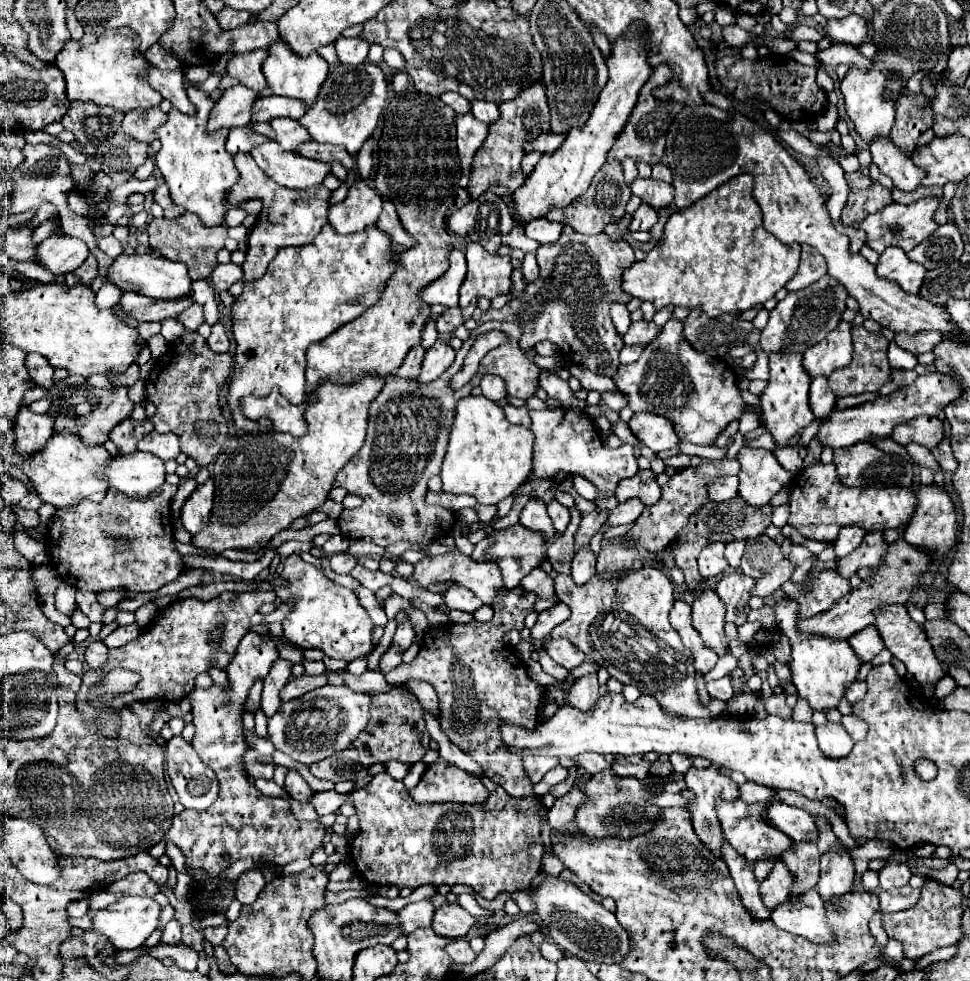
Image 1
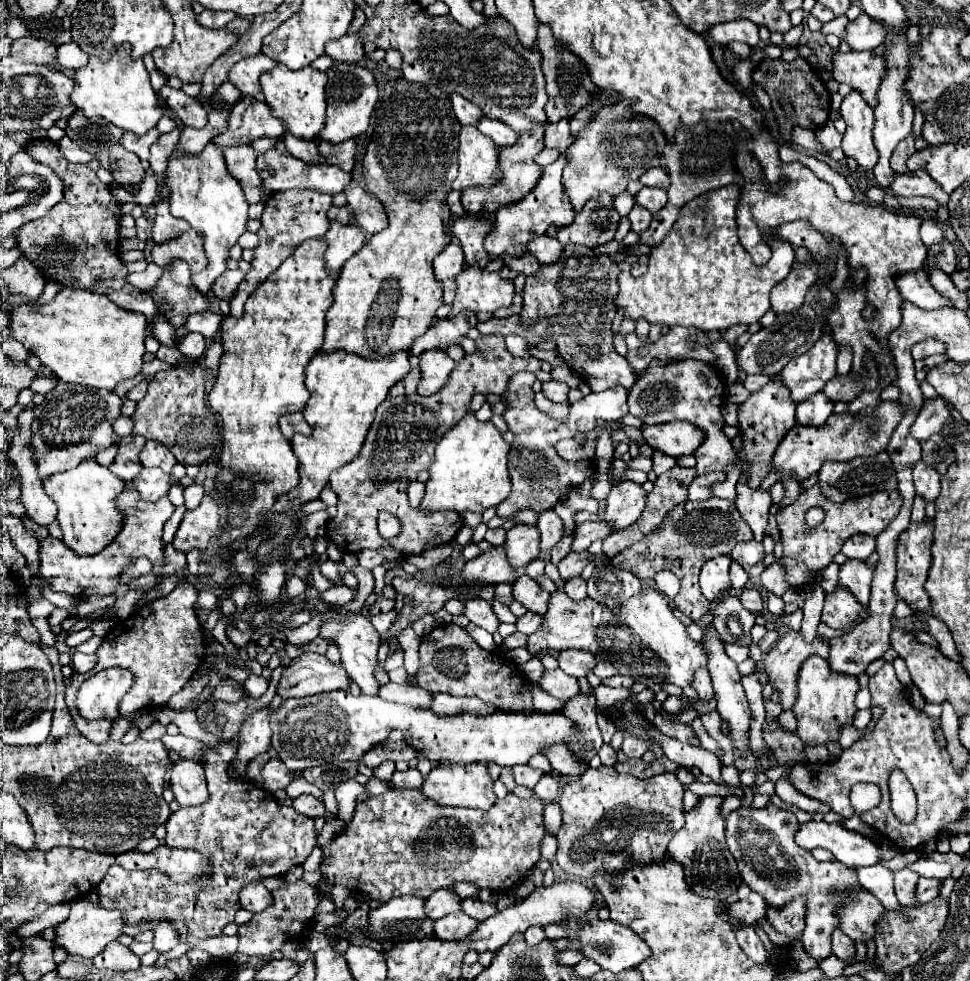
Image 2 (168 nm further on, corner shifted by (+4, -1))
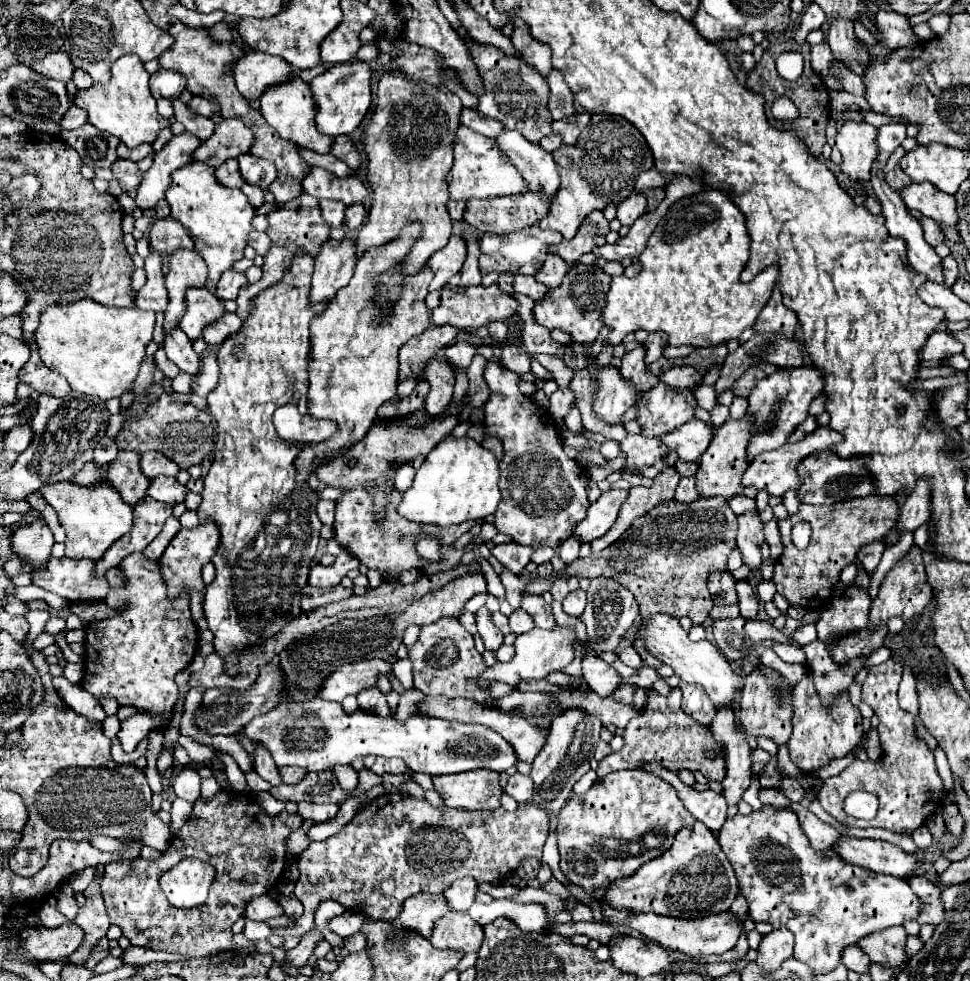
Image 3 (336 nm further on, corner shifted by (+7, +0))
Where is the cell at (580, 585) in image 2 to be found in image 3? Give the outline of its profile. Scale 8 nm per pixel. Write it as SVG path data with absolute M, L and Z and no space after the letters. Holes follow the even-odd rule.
M577 589L577 591L573 591L573 593L569 593L569 595L565 597L565 601L563 601L563 611L565 611L567 615L571 615L571 617L581 617L583 609L585 609L585 591Z

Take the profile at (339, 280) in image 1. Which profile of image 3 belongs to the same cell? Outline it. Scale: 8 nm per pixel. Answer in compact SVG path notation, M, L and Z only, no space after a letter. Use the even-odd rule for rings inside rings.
M299 249L293 257L289 271L283 279L269 289L261 291L251 301L249 317L243 321L241 333L237 337L227 337L217 353L217 363L221 367L219 385L207 397L209 413L215 417L219 425L217 447L213 455L213 465L205 477L205 489L201 493L203 501L197 509L201 521L207 517L215 519L221 531L221 545L223 545L223 559L213 561L217 569L215 581L207 587L203 611L213 631L215 651L225 657L227 673L237 673L237 653L245 647L257 643L261 637L271 637L281 631L289 619L301 615L299 599L301 589L307 585L309 565L315 557L317 543L319 543L319 529L321 521L317 517L315 505L317 495L305 483L305 495L291 495L297 487L295 481L295 467L293 459L299 455L297 445L289 445L289 441L281 441L273 429L273 413L279 405L291 403L293 395L299 395L299 413L307 413L307 361L309 361L309 321L313 315L321 313L327 301L309 301L311 289L311 275L313 275L313 257ZM273 515L287 515L287 521L271 521Z

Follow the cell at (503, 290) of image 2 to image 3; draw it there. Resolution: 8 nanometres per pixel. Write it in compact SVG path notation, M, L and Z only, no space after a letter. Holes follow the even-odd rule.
M493 283L489 287L477 285L473 289L461 289L461 293L457 293L457 287L445 285L441 289L441 305L437 309L433 309L431 319L435 325L449 323L459 329L473 329L473 327L487 325L491 321L503 321L503 319L511 317L517 311L517 305L519 303L509 293L503 293L497 283Z

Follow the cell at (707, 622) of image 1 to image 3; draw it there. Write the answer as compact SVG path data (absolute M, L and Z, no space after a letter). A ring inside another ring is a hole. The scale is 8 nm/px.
M717 709L709 725L713 739L723 747L727 775L723 783L723 795L729 805L739 803L741 795L751 785L751 747L741 727L737 727L737 713L729 713L729 709Z

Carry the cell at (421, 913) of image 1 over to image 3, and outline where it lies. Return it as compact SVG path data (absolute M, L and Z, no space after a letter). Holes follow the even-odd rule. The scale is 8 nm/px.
M469 877L455 881L449 889L443 891L443 895L449 901L449 907L453 911L469 911L469 907L475 901L475 893L477 893L477 883Z

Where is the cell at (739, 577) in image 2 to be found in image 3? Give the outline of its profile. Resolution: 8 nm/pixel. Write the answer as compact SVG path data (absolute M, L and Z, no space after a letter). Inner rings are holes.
M743 579L737 581L735 585L737 589L737 595L739 595L739 607L741 607L741 615L745 619L755 619L757 617L757 611L759 611L759 599L757 599L757 593L751 589L751 585Z

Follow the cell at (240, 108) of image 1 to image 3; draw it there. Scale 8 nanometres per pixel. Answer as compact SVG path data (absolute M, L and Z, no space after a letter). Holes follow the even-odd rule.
M191 133L173 135L171 141L155 153L155 161L149 171L143 173L143 181L137 189L137 207L153 209L161 199L165 199L165 191L171 183L171 173L193 159L193 149L197 149L201 141Z

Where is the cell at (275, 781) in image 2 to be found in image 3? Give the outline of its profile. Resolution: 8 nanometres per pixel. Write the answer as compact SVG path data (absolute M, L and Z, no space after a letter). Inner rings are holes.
M285 767L285 769L279 769L279 773L281 773L281 781L283 781L283 783L297 783L297 781L301 781L301 777L303 777L307 771L297 769L297 767Z

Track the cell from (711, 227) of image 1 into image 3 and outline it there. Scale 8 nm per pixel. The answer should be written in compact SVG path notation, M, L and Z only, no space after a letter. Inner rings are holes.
M705 189L697 195L683 197L669 207L665 217L659 221L651 233L645 251L639 255L641 273L633 279L613 277L611 289L607 293L607 307L603 307L603 321L613 331L605 339L607 343L621 343L623 337L631 331L663 331L667 333L669 345L695 345L707 347L721 341L737 339L747 327L751 327L765 303L771 297L771 289L777 283L777 269L767 267L749 283L741 283L739 275L749 259L749 235L745 229L745 217L729 193L717 189Z

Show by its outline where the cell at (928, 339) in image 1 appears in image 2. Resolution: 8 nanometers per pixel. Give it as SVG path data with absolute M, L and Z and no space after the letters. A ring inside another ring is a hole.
M924 340L924 342L918 342L914 348L912 348L912 358L914 360L924 360L932 354L944 354L946 352L946 346L944 342L940 340Z

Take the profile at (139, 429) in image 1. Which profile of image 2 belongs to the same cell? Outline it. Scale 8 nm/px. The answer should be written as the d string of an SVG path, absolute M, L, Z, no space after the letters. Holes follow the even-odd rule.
M126 436L118 442L118 454L114 458L114 462L110 464L110 472L116 474L118 478L122 478L124 482L132 482L140 470L142 470L142 464L140 464L140 450L144 446L144 438L140 436Z

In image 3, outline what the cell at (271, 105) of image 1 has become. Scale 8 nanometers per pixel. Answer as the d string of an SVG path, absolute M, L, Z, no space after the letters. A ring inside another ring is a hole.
M233 117L223 119L215 127L213 137L203 141L193 153L193 157L211 167L219 167L223 161L239 157L241 153L247 153L251 147L253 147L253 131L243 121L239 121L239 117Z

